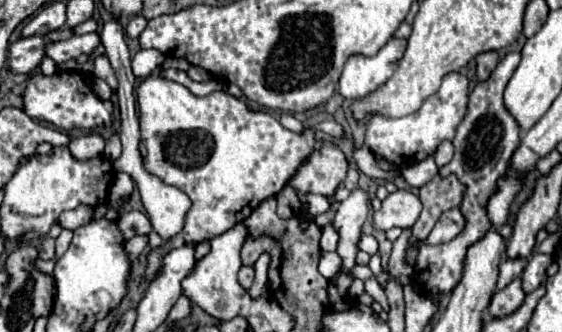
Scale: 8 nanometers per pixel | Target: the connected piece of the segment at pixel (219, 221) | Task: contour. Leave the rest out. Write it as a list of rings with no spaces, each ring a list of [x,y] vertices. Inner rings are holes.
[[[158,74],[148,76],[136,88],[138,120],[140,120],[140,154],[148,174],[154,174],[162,182],[180,188],[192,200],[192,208],[186,216],[186,224],[180,234],[166,240],[162,246],[152,248],[146,258],[146,280],[154,280],[162,268],[164,256],[182,246],[184,242],[206,242],[218,234],[224,234],[232,226],[240,224],[250,212],[266,198],[276,196],[298,166],[314,150],[314,130],[302,134],[286,130],[268,112],[254,112],[242,100],[228,92],[212,92],[208,96],[194,96],[186,86],[160,78]]]

